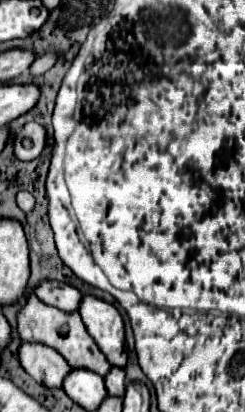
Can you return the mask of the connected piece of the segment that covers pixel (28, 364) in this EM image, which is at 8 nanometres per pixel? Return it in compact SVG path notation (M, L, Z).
M24 342L18 350L22 368L46 388L62 388L66 374L70 374L68 362L54 350L42 344Z

